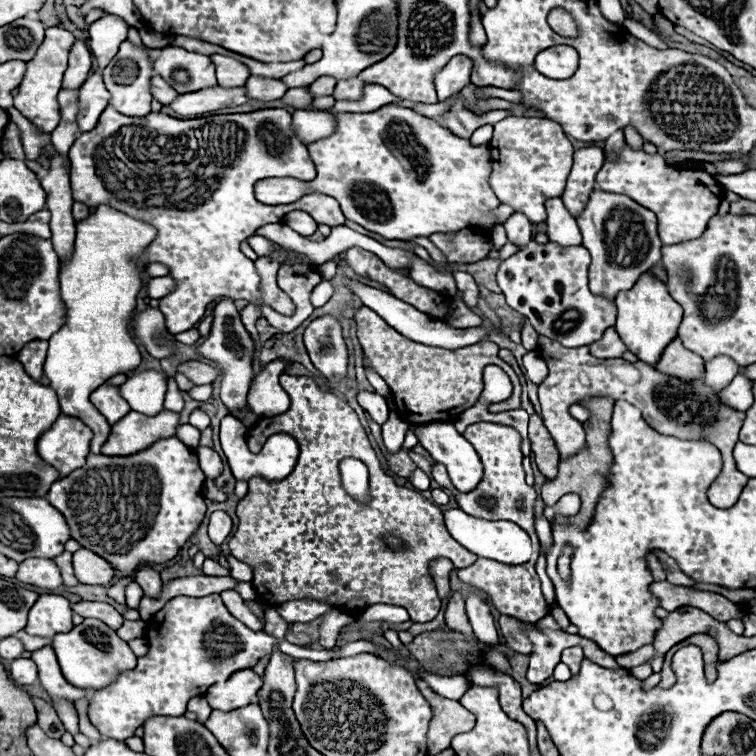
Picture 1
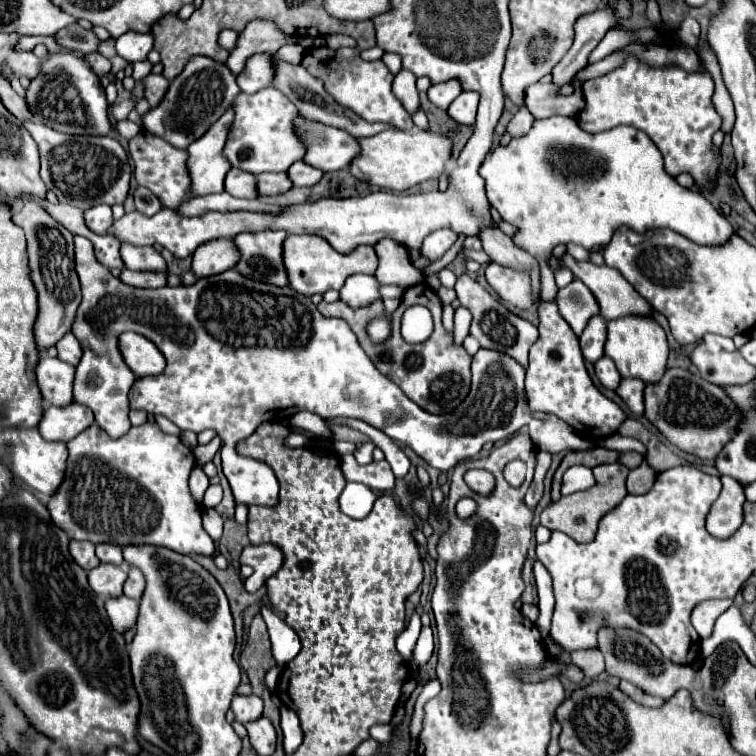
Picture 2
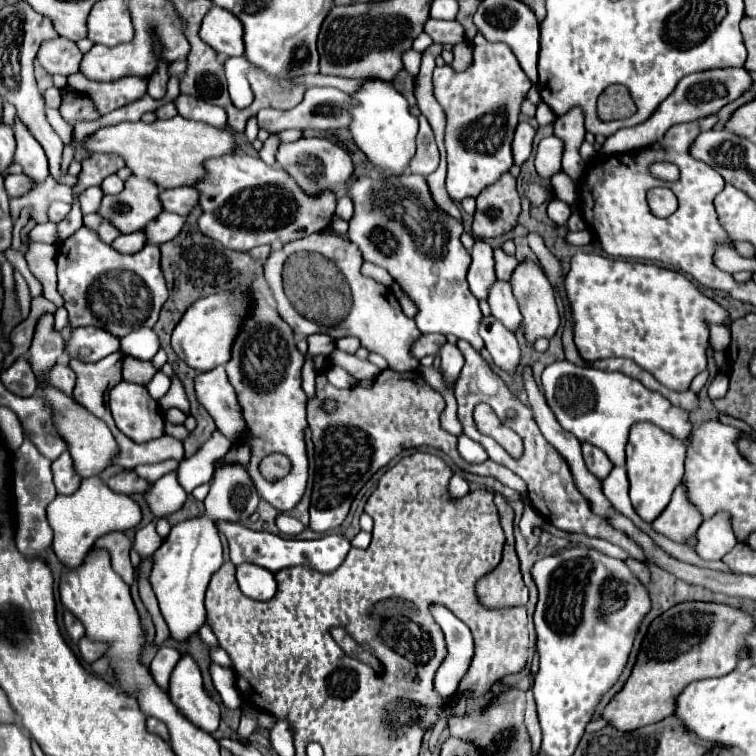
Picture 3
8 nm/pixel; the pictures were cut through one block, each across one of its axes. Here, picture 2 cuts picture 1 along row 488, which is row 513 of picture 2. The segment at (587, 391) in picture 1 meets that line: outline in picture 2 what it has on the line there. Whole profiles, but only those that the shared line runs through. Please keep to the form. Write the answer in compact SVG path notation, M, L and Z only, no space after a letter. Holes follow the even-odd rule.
M722 476L722 484L722 492L706 516L706 530L716 538L732 536L744 522L744 488L732 476Z

